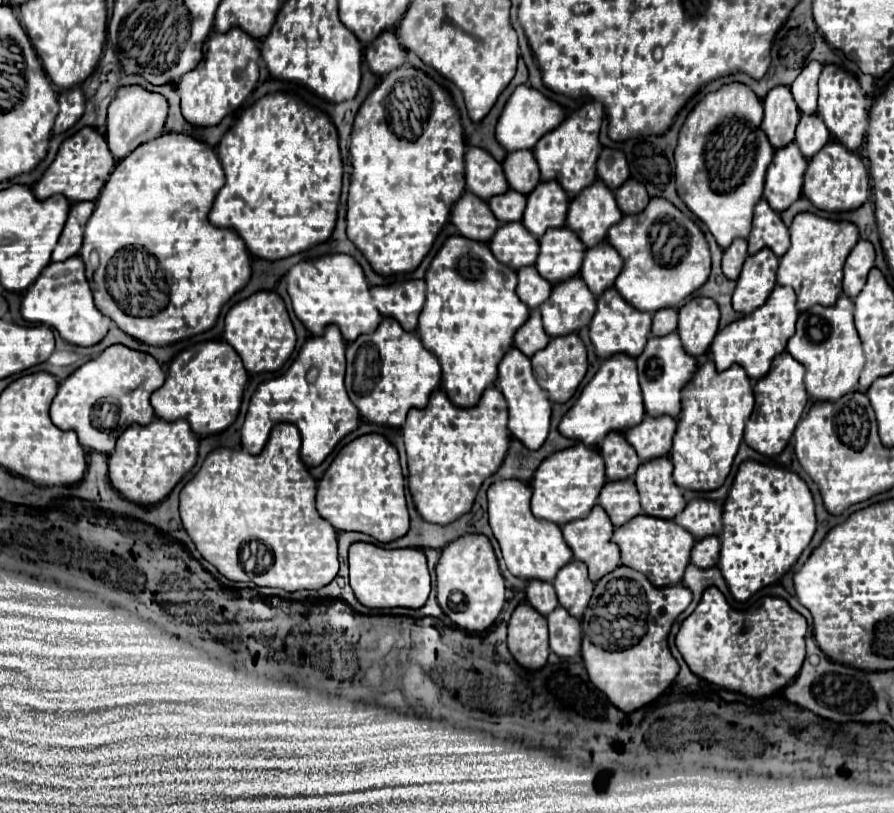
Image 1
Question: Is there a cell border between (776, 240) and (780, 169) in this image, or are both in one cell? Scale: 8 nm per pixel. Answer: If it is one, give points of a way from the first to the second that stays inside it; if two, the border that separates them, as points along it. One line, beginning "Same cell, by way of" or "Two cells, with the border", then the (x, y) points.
Two cells, with the border (764, 197), (765, 200), (767, 200), (767, 202), (769, 203), (769, 206), (771, 206), (771, 208), (775, 210), (775, 212), (780, 213)

